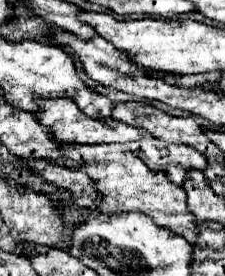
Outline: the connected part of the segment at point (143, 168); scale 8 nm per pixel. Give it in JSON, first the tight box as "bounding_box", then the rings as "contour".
{"bounding_box":[77,145,197,245],"contour":[[[81,145],[79,161],[83,161],[85,165],[77,169],[85,171],[97,183],[97,191],[103,197],[99,205],[101,213],[141,211],[153,217],[157,225],[173,229],[173,233],[185,237],[191,245],[197,245],[197,219],[187,209],[187,193],[183,191],[183,187],[173,185],[165,171],[151,171],[137,155],[119,145]]]}

